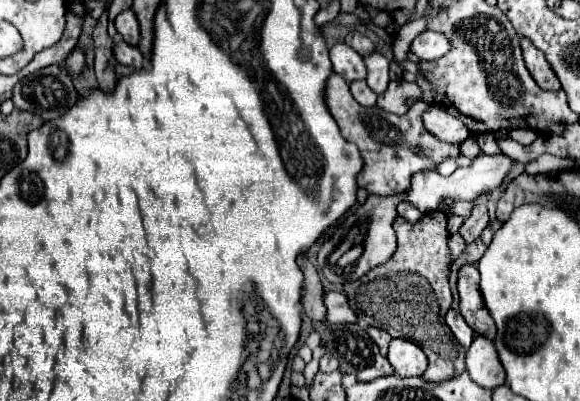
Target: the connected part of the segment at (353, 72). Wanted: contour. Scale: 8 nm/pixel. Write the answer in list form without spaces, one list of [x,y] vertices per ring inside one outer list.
[[[337,43],[335,47],[331,47],[329,53],[331,53],[333,71],[337,75],[341,75],[347,83],[365,79],[365,63],[363,63],[363,57],[357,51],[353,51],[349,45]]]

